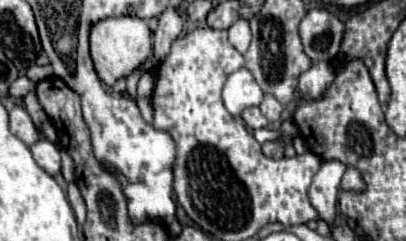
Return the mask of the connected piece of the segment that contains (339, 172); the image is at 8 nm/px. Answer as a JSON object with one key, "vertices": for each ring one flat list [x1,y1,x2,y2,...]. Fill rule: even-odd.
{"vertices":[[329,161,323,163,313,177,309,201,319,211,319,217,325,219,327,223,333,223,335,219,335,205,339,199,339,185,345,169,347,167,341,161]]}

